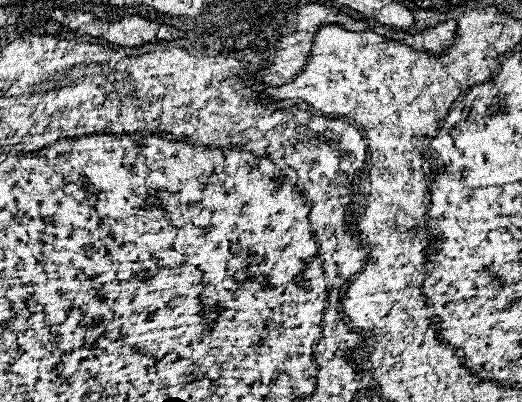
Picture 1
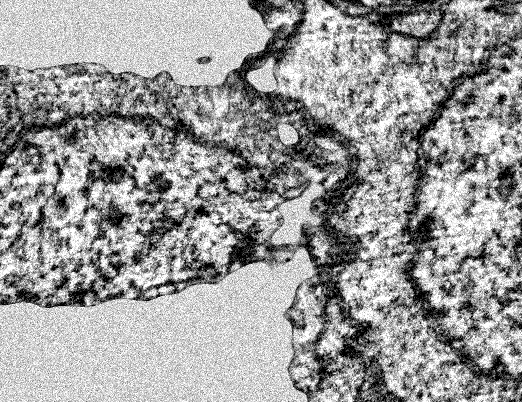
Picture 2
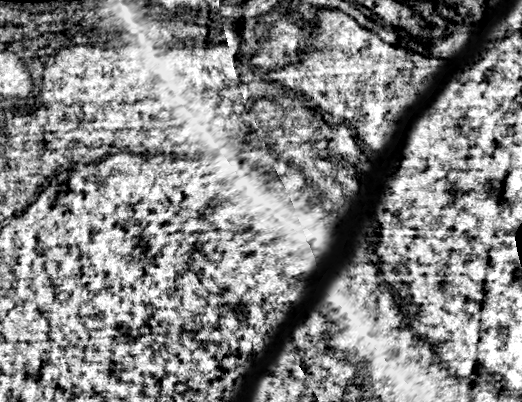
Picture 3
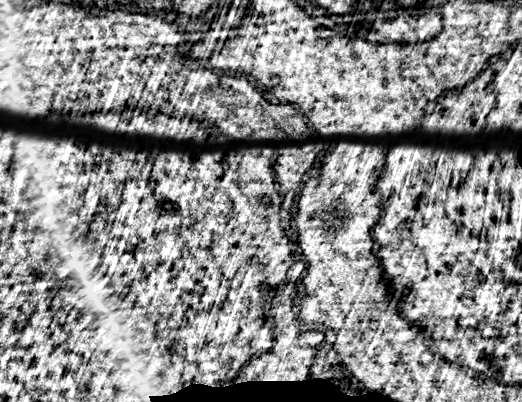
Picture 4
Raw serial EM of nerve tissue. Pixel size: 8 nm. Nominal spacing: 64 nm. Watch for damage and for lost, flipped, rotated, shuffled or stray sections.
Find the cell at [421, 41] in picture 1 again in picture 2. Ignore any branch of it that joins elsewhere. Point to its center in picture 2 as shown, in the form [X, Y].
[419, 24]

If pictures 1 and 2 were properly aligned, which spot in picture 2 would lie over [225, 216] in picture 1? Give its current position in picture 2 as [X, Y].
[215, 203]

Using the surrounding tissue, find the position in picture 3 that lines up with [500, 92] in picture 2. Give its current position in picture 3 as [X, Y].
[499, 96]

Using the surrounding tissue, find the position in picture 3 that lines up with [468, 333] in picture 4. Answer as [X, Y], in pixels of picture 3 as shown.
[467, 347]

